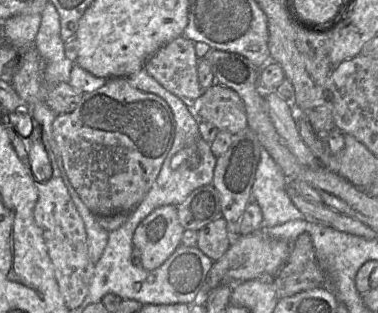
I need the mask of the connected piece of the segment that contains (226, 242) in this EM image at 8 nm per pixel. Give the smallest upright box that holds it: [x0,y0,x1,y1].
[197,217,232,261]

